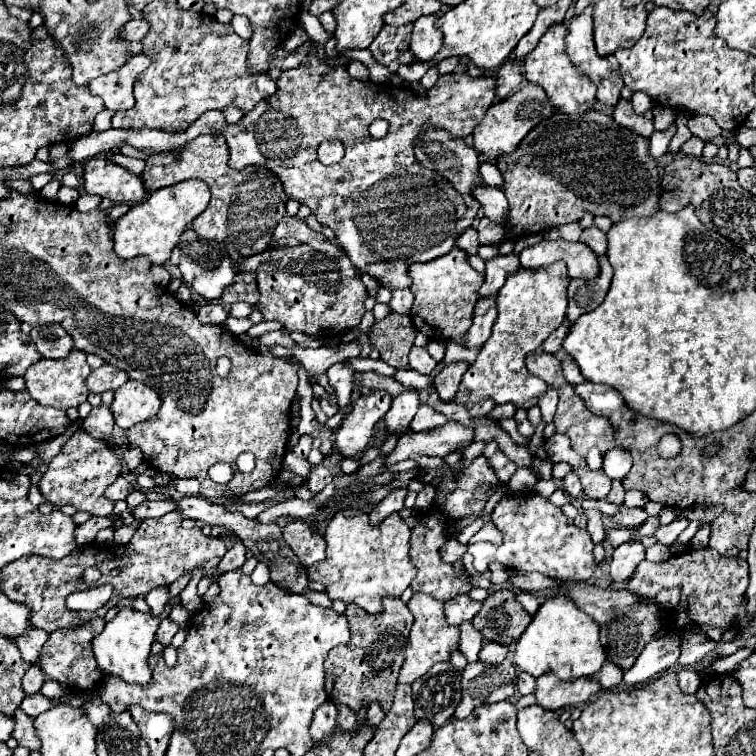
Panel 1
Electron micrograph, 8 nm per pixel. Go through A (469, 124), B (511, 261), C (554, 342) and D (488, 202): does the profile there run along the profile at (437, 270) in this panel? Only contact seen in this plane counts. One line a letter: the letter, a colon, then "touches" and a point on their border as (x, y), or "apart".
A: touches (433, 258)
B: touches (480, 287)
C: apart
D: apart

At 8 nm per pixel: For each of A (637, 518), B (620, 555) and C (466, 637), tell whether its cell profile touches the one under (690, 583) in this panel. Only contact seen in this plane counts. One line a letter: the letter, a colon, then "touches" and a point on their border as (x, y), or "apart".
A: apart
B: touches (634, 571)
C: apart

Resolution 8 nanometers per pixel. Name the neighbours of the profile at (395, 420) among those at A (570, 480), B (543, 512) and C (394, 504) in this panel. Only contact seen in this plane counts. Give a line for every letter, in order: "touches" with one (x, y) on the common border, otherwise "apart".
A: apart
B: apart
C: apart

